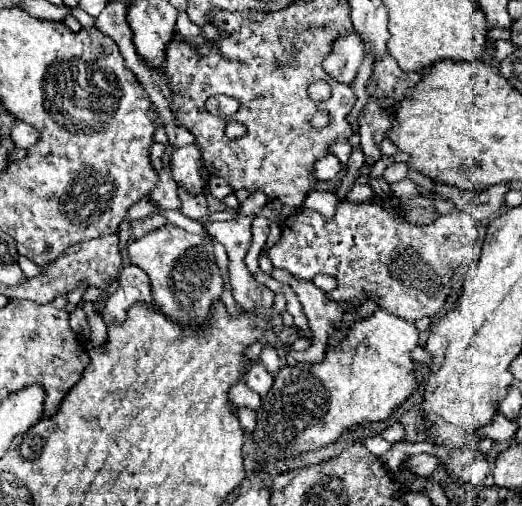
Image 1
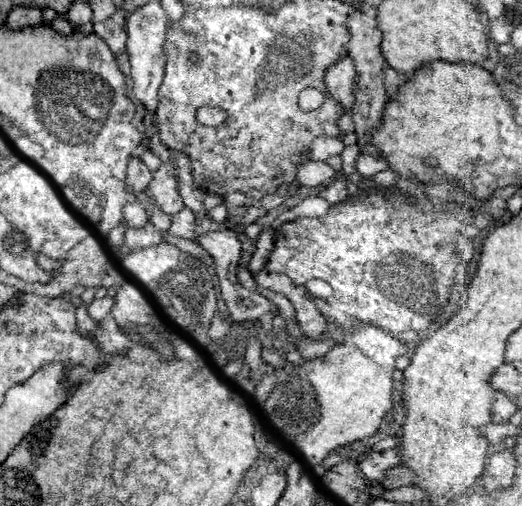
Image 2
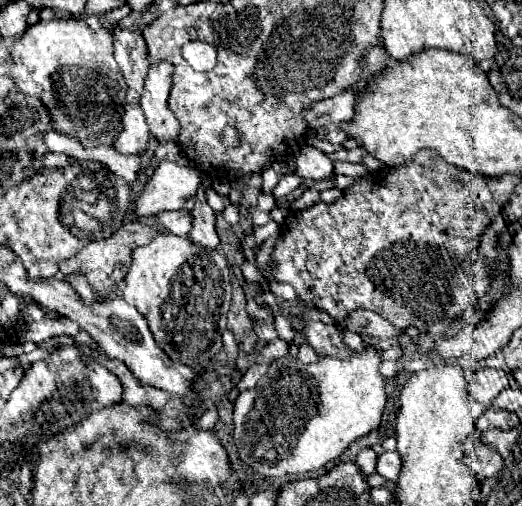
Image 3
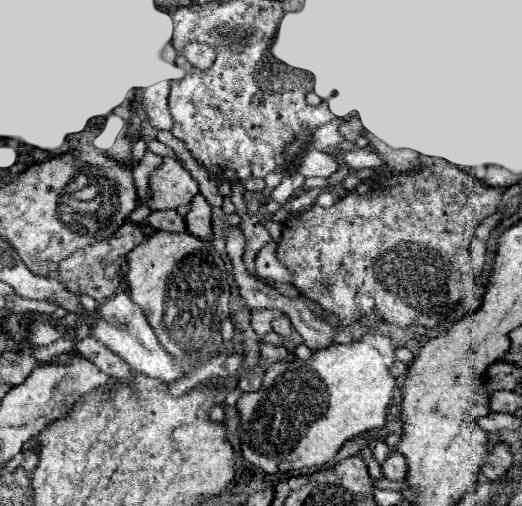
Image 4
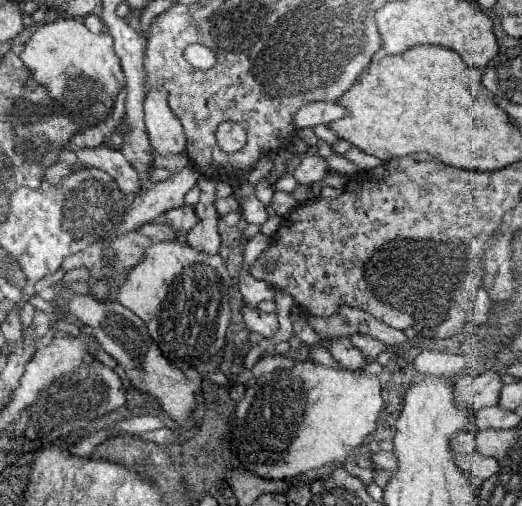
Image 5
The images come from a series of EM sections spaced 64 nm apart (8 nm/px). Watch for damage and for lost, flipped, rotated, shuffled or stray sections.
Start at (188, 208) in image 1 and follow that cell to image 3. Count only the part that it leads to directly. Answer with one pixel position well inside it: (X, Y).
(204, 235)

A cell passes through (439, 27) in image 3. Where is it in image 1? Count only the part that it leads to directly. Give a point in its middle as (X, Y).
(428, 22)

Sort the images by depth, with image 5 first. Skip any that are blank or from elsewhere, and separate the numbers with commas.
5, 3, 4, 2, 1

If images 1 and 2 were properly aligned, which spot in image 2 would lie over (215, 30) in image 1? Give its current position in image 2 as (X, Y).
(209, 36)

